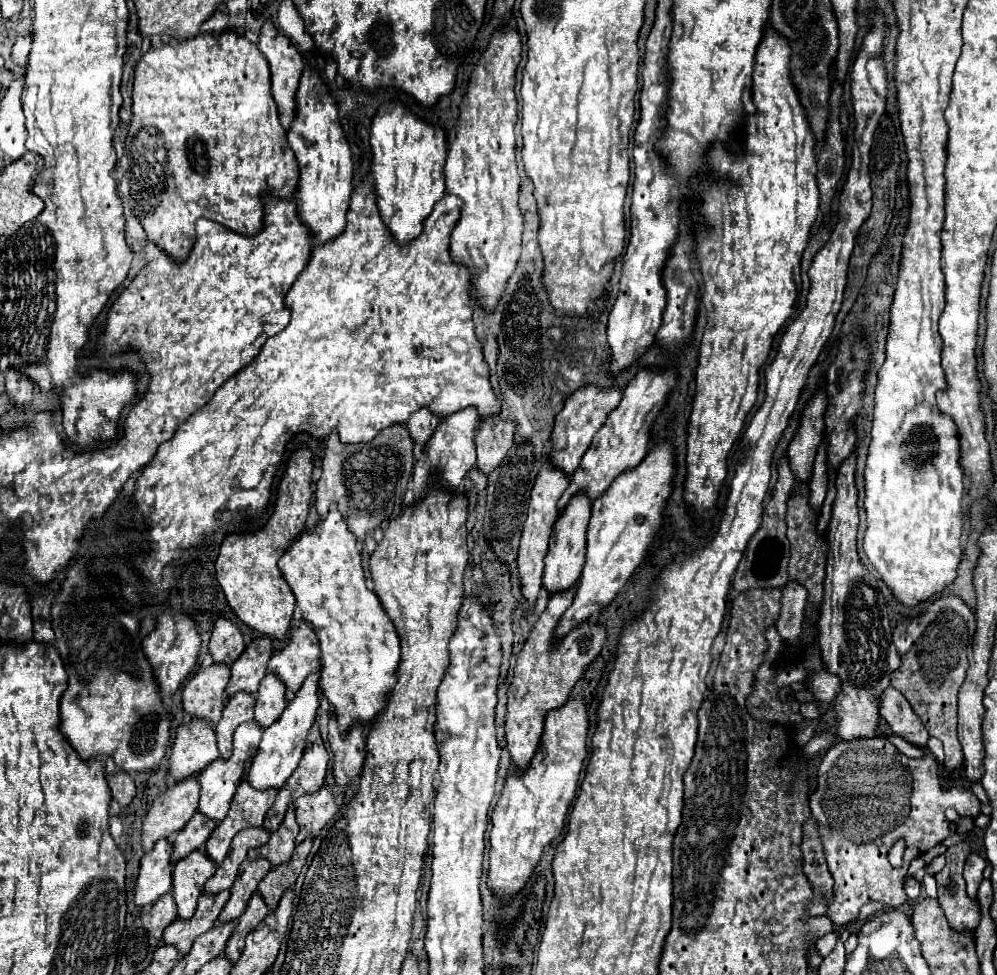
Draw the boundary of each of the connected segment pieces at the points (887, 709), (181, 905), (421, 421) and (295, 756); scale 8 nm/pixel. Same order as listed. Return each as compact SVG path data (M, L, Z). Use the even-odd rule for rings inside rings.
M893 687L887 689L887 693L883 693L883 697L879 697L879 709L881 709L881 717L889 723L891 731L895 735L903 737L905 741L909 741L917 747L927 745L929 733L927 733L923 721L919 721L919 717L915 715L911 705L899 691L895 691Z
M195 849L191 855L175 863L173 899L177 903L179 917L183 919L193 917L203 885L215 873L215 869L217 869L215 861L203 849Z
M421 407L419 411L411 413L405 427L409 429L415 443L425 443L425 441L429 441L437 423L439 423L439 417L435 413L431 413L427 407Z
M311 675L303 681L301 689L295 693L295 697L287 703L285 711L281 713L281 717L269 725L263 733L263 739L259 743L259 749L253 757L253 763L251 763L251 769L249 769L249 775L247 775L247 781L253 785L253 787L259 787L259 789L267 789L267 787L275 787L275 789L281 789L283 783L287 781L287 777L295 771L299 759L303 757L303 747L307 743L307 735L309 735L309 729L311 725L315 723L315 713L317 713L317 707L319 707L319 697L317 697L317 691L319 691L319 675Z

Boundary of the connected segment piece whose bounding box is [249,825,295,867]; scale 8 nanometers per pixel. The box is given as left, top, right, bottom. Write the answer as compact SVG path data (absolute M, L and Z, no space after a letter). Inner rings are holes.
M281 825L277 831L271 833L271 839L265 845L251 849L249 857L251 859L265 857L275 867L275 865L279 865L283 861L289 861L293 849L295 849L295 833L289 831L285 825Z

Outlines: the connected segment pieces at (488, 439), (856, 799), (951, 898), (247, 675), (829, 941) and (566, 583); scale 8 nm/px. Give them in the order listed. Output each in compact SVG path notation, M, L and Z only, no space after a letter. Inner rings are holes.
M501 415L487 417L475 433L477 447L477 467L489 475L507 455L513 445L515 421L505 419Z
M885 739L837 741L825 753L819 765L817 789L809 799L811 799L811 813L819 823L819 833L825 847L825 859L835 879L835 901L829 905L827 913L827 917L835 925L847 925L855 921L859 909L869 901L881 901L885 907L891 909L901 907L907 901L903 879L907 875L909 863L957 831L957 825L945 817L945 811L953 807L961 817L977 817L981 811L981 803L971 791L963 787L941 785L939 763L935 761L933 755L911 759ZM897 839L905 839L907 849L903 855L903 865L899 869L893 869L887 861L887 851Z
M959 843L945 851L945 867L935 873L939 903L957 931L973 931L979 925L979 907L965 893L963 865L971 853L971 845Z
M267 635L253 639L241 657L231 663L231 681L227 685L227 695L233 695L237 691L255 693L259 689L261 679L267 673L267 663L271 659L273 645Z
M834 931L819 938L815 943L817 951L819 951L819 955L823 958L826 957L829 953L831 953L831 951L833 951L837 941L838 935Z
M577 491L575 497L571 497L567 507L559 515L557 523L553 525L549 553L545 557L545 573L543 573L543 585L549 593L565 591L579 579L581 569L585 565L585 533L587 533L589 515L591 515L591 499L587 497L585 491Z

